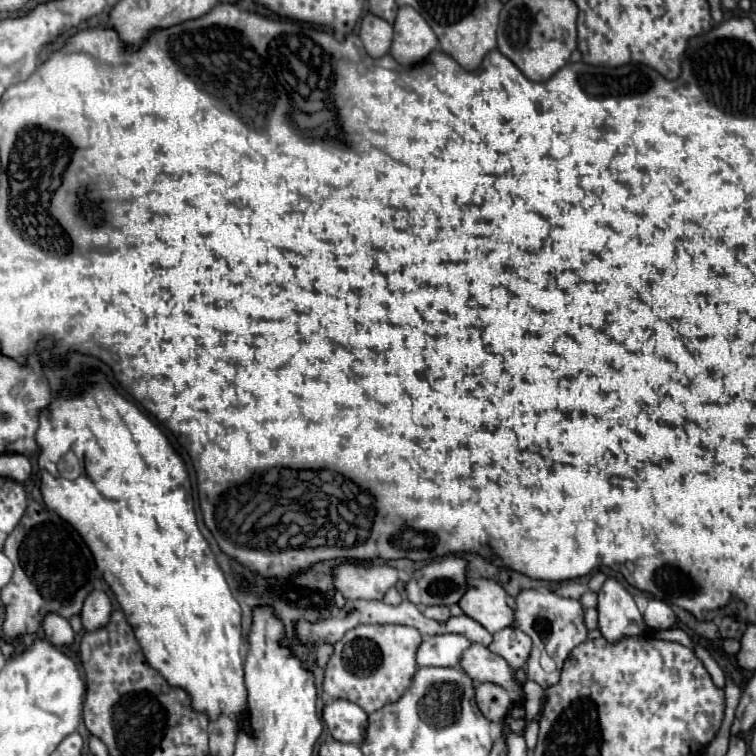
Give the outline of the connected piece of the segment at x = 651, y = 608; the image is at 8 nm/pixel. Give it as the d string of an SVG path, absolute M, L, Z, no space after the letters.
M651 598L649 604L647 604L647 610L645 610L645 624L653 630L665 630L665 628L673 628L677 618L675 618L675 612L671 610L671 606L663 600L655 600Z

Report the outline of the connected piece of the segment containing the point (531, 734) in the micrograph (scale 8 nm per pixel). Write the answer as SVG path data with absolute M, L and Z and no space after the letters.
M539 712L536 717L526 726L524 730L524 738L527 743L527 748L529 751L532 751L536 744L539 733L539 720L541 717L541 712Z

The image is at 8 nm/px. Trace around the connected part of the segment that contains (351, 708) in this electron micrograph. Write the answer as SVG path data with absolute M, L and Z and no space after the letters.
M333 700L323 710L323 720L331 732L331 736L339 742L365 742L369 714L347 700Z

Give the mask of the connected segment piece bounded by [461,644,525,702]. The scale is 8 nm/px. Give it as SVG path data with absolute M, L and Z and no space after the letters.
M473 644L461 658L461 668L475 680L475 682L493 682L503 686L505 690L515 690L525 700L523 686L515 678L515 670L507 664L505 658L493 654L487 646Z

